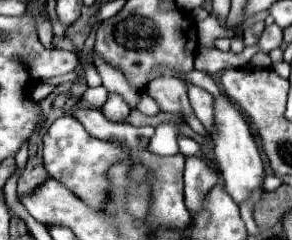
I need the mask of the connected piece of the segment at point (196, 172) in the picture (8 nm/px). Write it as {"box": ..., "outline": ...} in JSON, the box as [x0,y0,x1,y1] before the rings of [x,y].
{"box":[185,156,217,212],"outline":[[[199,156],[185,158],[185,206],[189,212],[201,208],[203,196],[217,184],[217,172]]]}

